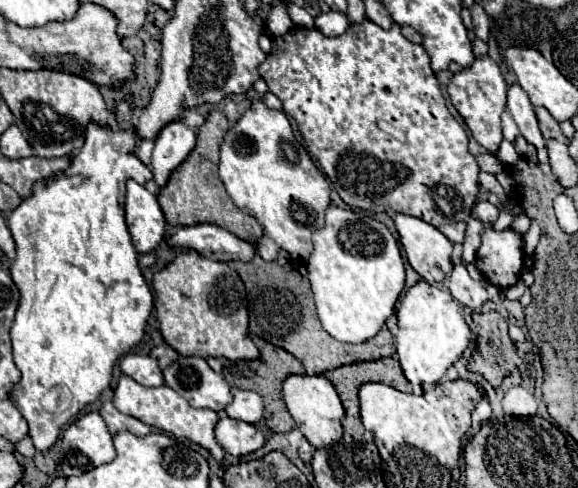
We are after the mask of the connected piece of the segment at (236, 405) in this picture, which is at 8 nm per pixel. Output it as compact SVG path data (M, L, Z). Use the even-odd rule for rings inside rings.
M232 388L234 400L226 406L226 414L230 418L248 422L248 424L258 424L264 416L264 400L250 390L238 390Z

